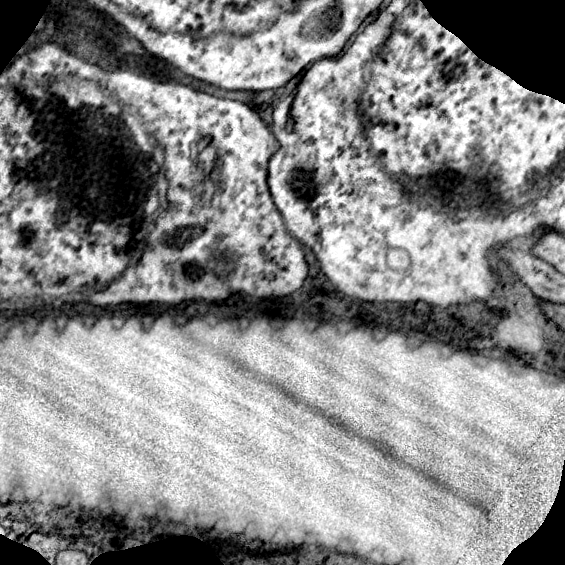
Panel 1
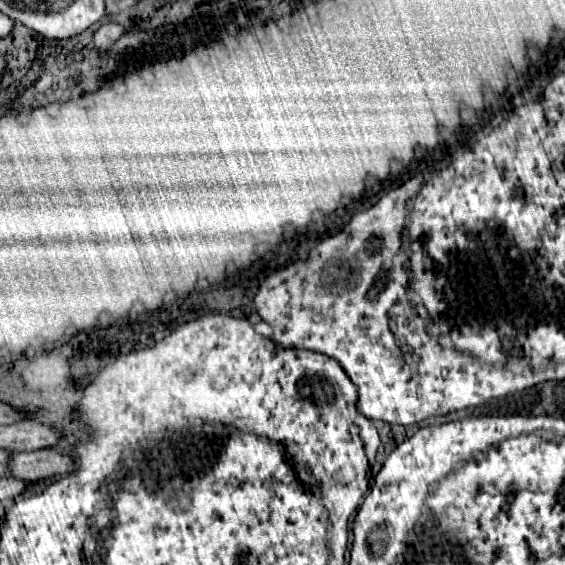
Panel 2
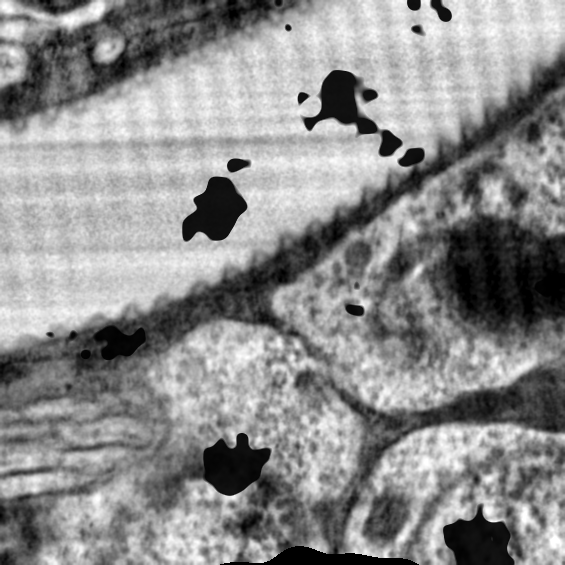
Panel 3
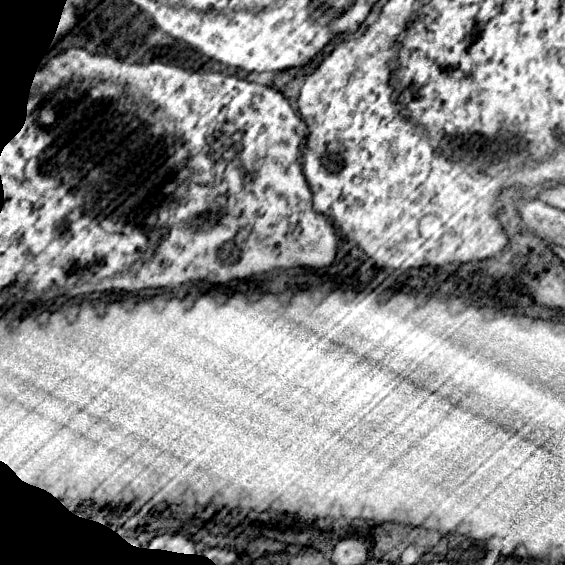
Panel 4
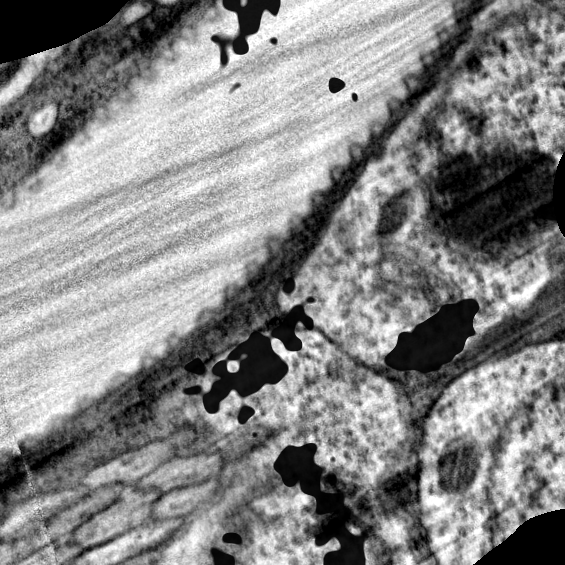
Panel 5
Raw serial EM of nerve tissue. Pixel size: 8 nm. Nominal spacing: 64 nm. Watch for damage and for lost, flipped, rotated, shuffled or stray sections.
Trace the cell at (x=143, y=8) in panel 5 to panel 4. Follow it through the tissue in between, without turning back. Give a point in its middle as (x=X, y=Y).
(x=219, y=558)

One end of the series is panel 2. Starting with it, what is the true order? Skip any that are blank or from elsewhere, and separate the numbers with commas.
2, 1, 4, 3, 5

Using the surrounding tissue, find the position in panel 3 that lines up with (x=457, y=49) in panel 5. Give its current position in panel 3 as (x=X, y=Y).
(x=523, y=118)

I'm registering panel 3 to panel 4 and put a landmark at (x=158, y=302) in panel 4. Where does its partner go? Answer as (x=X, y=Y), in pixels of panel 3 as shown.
(x=397, y=177)

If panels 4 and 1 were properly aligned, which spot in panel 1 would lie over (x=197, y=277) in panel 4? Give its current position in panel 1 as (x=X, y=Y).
(x=161, y=294)

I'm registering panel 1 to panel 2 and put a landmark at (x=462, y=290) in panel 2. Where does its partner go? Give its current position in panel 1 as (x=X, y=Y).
(x=125, y=185)

